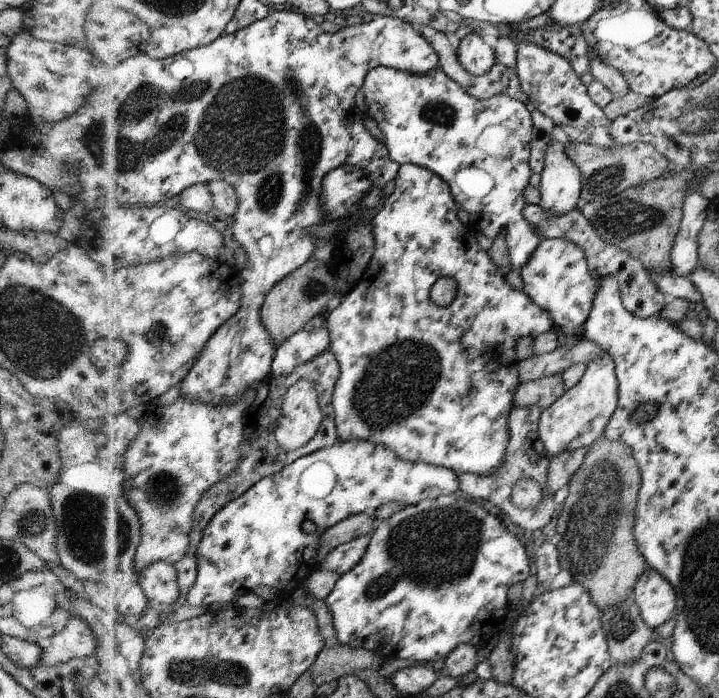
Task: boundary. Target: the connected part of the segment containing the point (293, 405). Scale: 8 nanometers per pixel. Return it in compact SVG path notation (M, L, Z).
M302 379L292 388L287 388L285 396L285 406L277 424L277 438L280 446L284 450L298 450L302 446L306 446L308 442L312 442L318 434L318 430L322 428L324 423L325 411L320 403L319 390L317 386L310 380Z

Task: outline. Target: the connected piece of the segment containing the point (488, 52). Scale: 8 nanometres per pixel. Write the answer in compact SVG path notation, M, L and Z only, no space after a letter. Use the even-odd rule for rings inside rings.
M481 32L464 34L458 44L459 64L470 74L486 74L497 62L490 39Z

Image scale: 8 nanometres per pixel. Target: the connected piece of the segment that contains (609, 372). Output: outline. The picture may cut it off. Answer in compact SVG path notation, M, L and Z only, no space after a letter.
M604 352L604 356L590 360L580 382L540 414L538 435L549 457L582 446L590 447L595 441L600 440L617 411L619 393L620 384L617 380L617 364L614 363L614 358L608 352Z

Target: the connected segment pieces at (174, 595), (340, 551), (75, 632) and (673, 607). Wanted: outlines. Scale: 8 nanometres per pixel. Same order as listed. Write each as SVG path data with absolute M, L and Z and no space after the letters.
M156 562L154 566L144 568L139 576L147 598L150 598L150 607L159 614L168 612L168 608L180 598L178 570L170 562Z
M371 534L366 536L360 536L353 542L342 544L338 546L336 550L330 552L328 560L320 564L320 569L330 570L330 572L338 572L340 576L344 576L354 570L354 566L357 566L361 559L365 555L365 551L369 547Z
M71 617L64 630L51 637L50 643L46 650L42 650L40 658L45 663L44 668L62 666L74 658L88 658L98 646L96 634L86 620L76 617Z
M647 569L637 580L633 590L641 617L653 630L663 628L677 612L677 596L672 584L658 571Z

